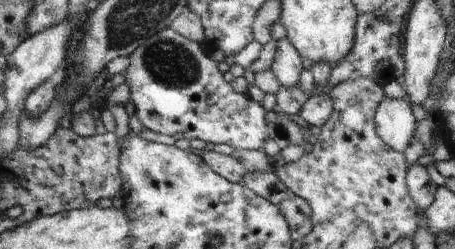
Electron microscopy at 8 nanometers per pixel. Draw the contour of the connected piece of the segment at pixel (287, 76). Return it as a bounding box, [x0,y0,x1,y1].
[271,38,303,88]

